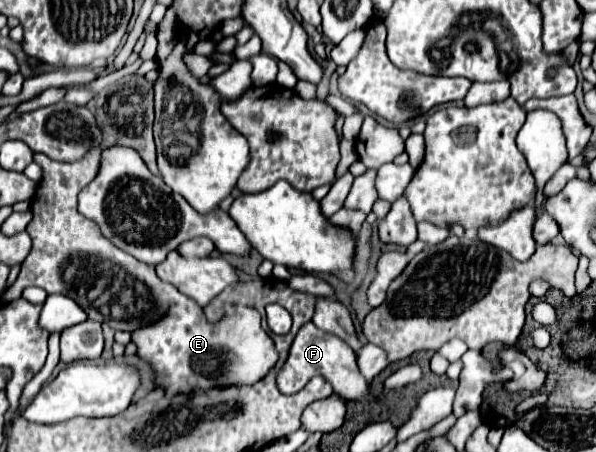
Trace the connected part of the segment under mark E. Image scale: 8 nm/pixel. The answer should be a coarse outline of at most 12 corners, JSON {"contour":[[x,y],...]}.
{"contour":[[173,307],[133,331],[169,395],[255,383],[277,361],[259,311]]}

